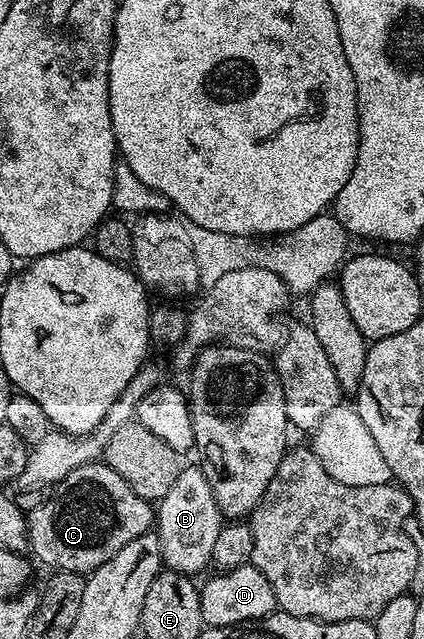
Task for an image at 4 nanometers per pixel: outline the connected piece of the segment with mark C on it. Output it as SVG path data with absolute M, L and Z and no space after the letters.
M98 460L79 466L76 470L70 471L60 481L59 486L60 492L56 496L49 497L44 504L39 504L27 512L27 543L30 555L36 561L39 559L41 563L48 564L51 570L90 575L97 566L103 565L117 554L122 546L127 546L134 538L144 536L154 527L154 505L134 494L133 488L121 478L121 474L104 461Z

